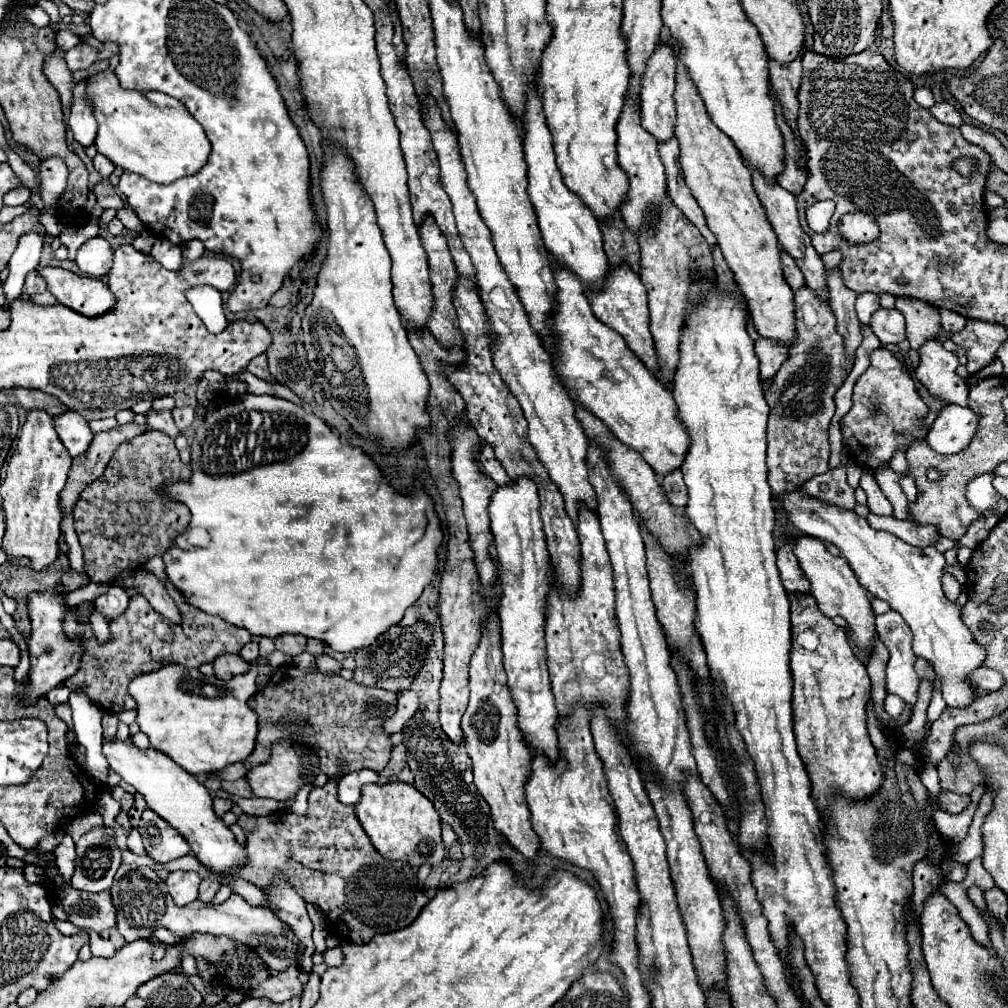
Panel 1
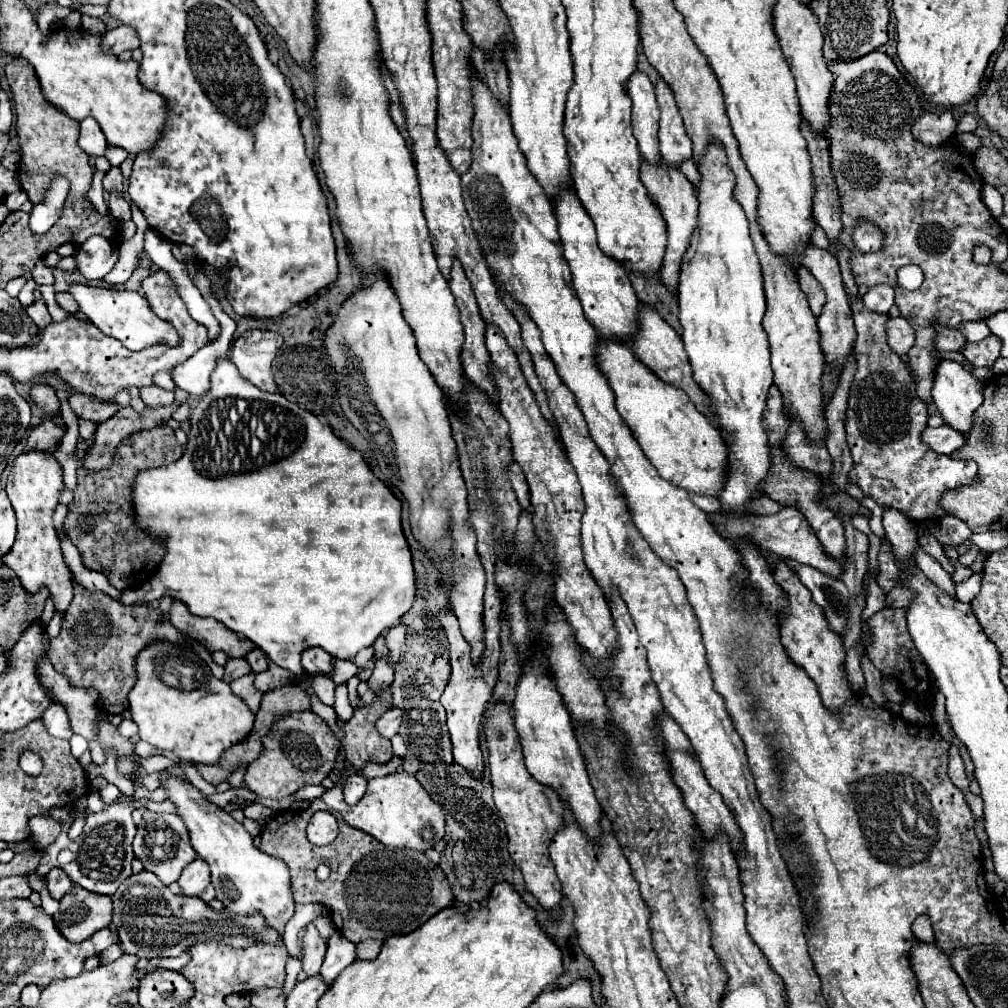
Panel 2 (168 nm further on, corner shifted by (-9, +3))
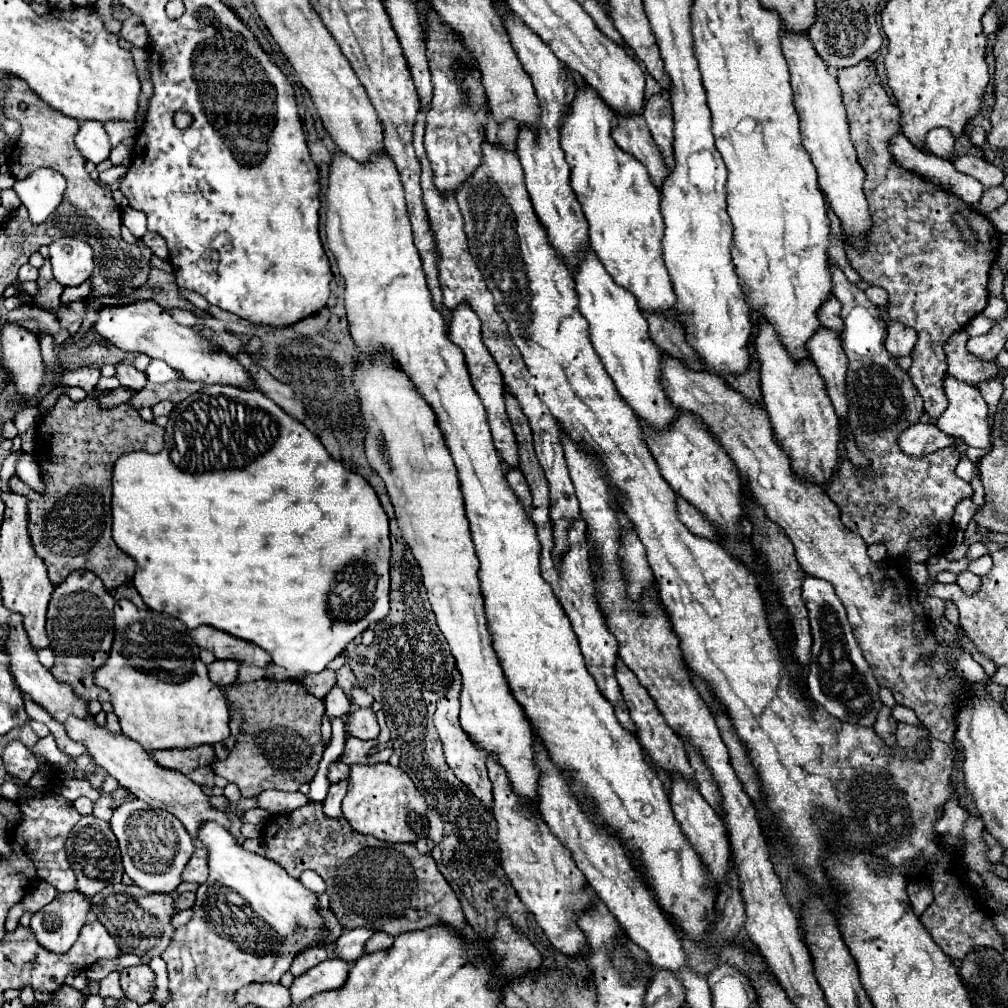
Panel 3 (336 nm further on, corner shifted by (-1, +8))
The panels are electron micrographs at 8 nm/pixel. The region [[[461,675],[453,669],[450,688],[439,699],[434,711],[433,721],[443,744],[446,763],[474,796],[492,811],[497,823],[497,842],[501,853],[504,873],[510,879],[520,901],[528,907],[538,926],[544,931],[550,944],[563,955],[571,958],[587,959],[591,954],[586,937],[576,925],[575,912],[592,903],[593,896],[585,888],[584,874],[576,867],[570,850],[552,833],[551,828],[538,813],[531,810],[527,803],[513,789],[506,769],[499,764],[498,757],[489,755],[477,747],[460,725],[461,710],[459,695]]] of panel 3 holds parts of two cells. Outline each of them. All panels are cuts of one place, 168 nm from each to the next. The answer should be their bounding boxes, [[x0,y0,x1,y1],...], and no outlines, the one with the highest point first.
[[433,668,493,809],[487,754,593,959]]

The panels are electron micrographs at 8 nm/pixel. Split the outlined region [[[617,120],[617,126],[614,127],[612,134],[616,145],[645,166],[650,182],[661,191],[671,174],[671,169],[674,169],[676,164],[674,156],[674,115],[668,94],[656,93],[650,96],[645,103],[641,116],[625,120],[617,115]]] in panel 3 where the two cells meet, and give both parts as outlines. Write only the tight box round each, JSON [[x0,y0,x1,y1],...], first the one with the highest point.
[[641,93,674,169],[612,115,671,191]]

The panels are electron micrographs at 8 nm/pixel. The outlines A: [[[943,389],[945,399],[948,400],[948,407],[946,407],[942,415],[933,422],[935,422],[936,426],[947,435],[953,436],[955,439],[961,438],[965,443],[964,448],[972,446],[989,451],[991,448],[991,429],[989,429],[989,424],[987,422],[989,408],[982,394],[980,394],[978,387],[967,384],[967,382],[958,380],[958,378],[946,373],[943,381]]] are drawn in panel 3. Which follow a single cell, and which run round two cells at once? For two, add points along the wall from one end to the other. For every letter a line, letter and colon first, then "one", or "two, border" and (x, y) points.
A: one

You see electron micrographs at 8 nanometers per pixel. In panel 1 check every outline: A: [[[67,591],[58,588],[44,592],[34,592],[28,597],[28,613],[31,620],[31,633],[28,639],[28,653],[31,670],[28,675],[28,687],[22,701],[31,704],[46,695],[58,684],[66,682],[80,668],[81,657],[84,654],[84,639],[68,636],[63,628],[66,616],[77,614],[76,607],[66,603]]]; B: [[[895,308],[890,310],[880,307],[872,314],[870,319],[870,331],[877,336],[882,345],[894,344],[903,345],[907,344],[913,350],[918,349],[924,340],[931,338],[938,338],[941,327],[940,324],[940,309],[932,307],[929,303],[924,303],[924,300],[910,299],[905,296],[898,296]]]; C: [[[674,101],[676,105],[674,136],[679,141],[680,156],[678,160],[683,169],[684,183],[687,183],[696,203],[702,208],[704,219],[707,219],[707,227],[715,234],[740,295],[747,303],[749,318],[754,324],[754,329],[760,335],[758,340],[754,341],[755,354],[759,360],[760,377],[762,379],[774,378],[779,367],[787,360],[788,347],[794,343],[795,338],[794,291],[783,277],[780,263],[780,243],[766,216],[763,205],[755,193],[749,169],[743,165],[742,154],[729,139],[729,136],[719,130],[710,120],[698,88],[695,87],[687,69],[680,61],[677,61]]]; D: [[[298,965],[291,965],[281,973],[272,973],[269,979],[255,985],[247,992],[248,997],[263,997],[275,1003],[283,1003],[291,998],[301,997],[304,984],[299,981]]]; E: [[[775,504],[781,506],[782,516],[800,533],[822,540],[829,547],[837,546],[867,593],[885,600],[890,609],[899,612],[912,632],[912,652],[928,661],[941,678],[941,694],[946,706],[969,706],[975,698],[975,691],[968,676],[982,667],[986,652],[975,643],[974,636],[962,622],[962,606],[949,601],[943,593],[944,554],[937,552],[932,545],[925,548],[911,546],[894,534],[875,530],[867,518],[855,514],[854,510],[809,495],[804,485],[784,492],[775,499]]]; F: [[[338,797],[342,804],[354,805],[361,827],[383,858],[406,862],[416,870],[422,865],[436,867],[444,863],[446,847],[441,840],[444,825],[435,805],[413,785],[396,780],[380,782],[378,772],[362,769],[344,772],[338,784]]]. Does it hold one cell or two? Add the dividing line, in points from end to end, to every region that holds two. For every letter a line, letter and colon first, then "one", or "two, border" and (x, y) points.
A: one
B: two, border (894, 308), (904, 318), (906, 341)
C: two, border (760, 337), (773, 338), (788, 346)
D: one
E: one
F: two, border (379, 782), (368, 783), (361, 790), (358, 801), (353, 804)

